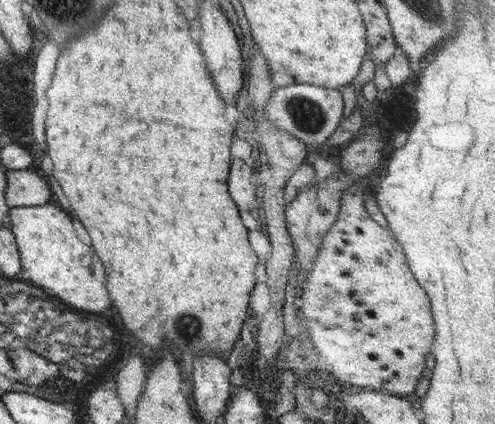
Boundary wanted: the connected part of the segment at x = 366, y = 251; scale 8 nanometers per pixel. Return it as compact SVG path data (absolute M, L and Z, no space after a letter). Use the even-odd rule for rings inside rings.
M365 178L342 197L337 220L325 233L313 268L300 287L297 298L300 323L307 329L318 354L315 359L318 366L323 365L341 384L414 399L415 387L419 379L425 377L425 361L435 339L431 303L409 268L401 244L365 210L363 191L369 185L371 179Z

